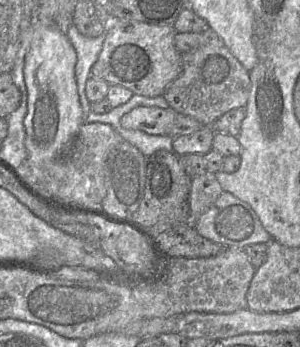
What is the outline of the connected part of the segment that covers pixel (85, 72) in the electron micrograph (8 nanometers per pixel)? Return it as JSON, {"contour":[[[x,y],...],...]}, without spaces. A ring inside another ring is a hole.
{"contour":[[[70,25],[66,35],[73,45],[77,62],[75,66],[75,76],[79,94],[80,105],[82,106],[84,122],[91,112],[92,103],[86,95],[86,82],[91,77],[91,69],[98,60],[106,38],[106,31],[100,36],[90,38],[82,35],[75,25]]]}

